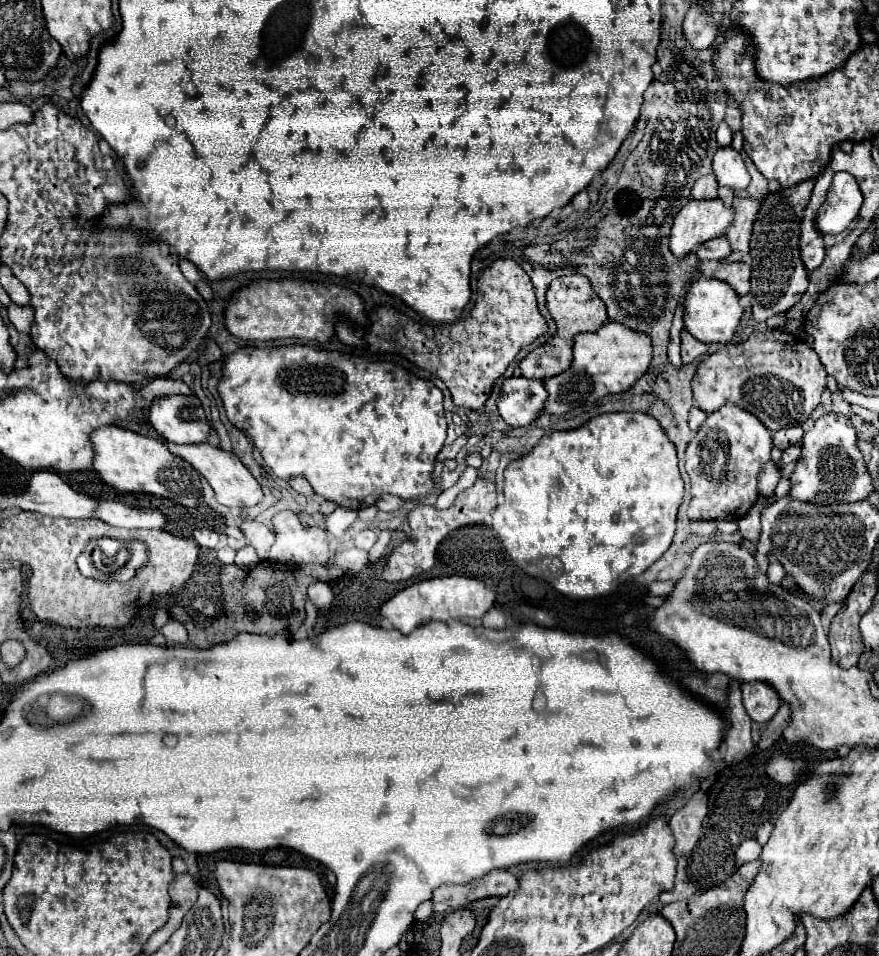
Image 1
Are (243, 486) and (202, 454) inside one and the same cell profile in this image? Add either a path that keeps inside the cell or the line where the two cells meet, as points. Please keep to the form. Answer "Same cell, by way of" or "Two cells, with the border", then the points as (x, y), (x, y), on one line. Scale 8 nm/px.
Same cell, by way of (246, 480)

